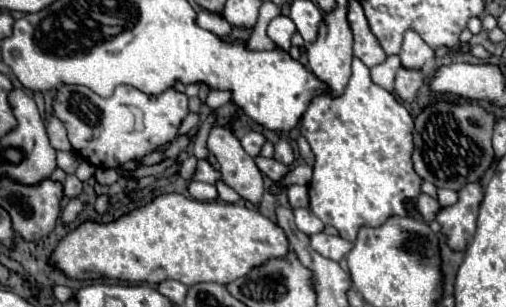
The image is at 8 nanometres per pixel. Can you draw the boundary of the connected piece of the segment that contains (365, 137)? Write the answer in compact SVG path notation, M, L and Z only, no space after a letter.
M353 59L353 75L345 87L345 91L337 97L315 97L309 105L309 109L305 111L303 119L301 119L301 135L309 141L313 153L315 153L315 165L313 165L313 179L309 183L309 197L311 197L311 211L325 223L325 225L333 225L339 235L347 241L355 241L357 239L357 231L359 227L379 227L383 225L391 215L399 215L399 217L405 217L409 215L409 209L407 209L407 201L415 203L415 209L417 209L417 199L421 195L421 183L423 179L419 175L415 175L415 169L413 169L413 163L411 163L411 155L413 155L413 139L411 139L411 127L413 127L413 117L411 113L407 111L407 107L395 99L395 95L379 85L375 85L369 77L369 69L359 61L359 59Z

